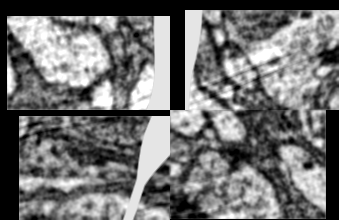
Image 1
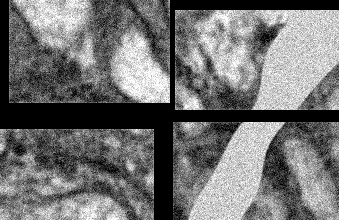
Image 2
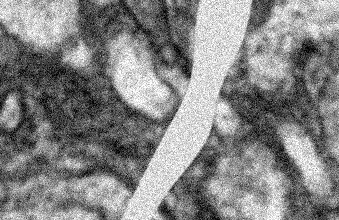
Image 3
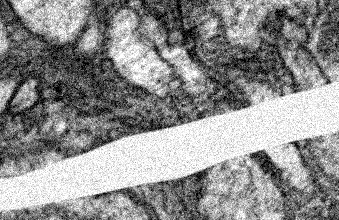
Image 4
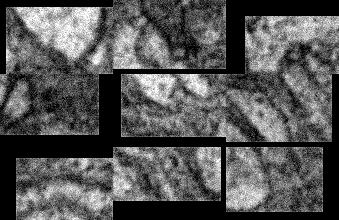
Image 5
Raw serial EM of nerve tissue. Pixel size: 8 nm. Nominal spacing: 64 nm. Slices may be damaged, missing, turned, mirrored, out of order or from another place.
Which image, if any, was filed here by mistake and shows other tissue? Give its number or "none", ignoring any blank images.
none

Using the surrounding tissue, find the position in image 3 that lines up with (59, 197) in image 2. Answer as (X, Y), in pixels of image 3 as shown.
(68, 178)

